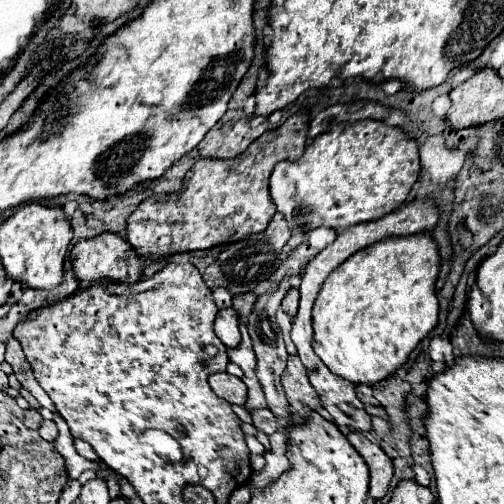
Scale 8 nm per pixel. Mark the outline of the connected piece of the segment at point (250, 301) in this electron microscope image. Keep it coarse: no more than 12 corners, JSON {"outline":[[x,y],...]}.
{"outline":[[256,294],[234,296],[234,308],[242,320],[250,316]]}

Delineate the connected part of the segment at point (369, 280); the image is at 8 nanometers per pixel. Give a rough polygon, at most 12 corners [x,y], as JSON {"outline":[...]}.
{"outline":[[388,236],[324,282],[314,350],[376,384],[438,324],[432,236]]}

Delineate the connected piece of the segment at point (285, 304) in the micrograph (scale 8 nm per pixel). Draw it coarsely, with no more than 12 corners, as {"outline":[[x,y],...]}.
{"outline":[[290,288],[284,300],[282,310],[290,318],[298,312],[298,298],[296,288]]}

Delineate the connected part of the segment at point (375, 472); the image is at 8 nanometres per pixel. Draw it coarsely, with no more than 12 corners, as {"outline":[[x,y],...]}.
{"outline":[[358,432],[350,444],[370,470],[370,498],[384,498],[392,480],[392,460]]}

